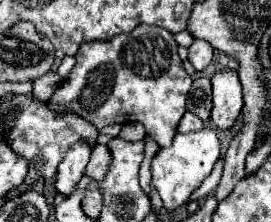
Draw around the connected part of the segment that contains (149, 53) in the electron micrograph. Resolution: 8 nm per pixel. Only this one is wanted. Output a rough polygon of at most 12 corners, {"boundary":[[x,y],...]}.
{"boundary":[[173,32],[85,42],[47,106],[171,146],[193,78]]}

